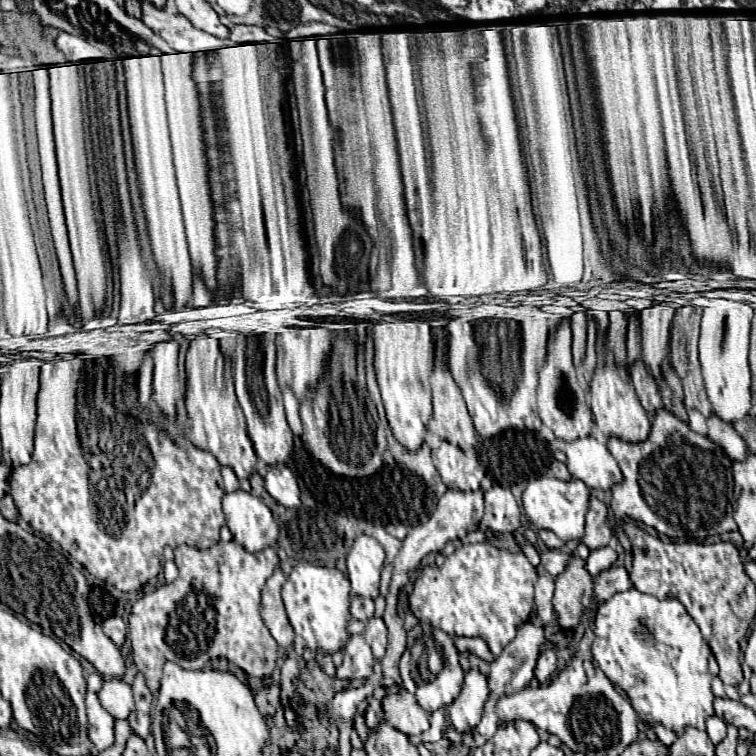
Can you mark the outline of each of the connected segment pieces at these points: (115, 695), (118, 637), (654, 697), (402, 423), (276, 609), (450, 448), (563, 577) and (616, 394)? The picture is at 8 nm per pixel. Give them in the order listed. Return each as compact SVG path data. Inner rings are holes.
M109 679L99 689L99 701L103 703L103 709L109 711L115 719L127 719L133 711L133 693L131 685L123 679Z
M113 615L103 623L103 631L105 635L117 645L121 647L125 643L125 635L127 635L127 625L123 623L123 619L117 615Z
M635 589L615 593L597 609L591 655L609 681L627 693L631 707L647 725L663 723L683 735L685 727L705 729L705 719L713 715L707 645L697 623L675 599L659 601Z
M379 321L373 327L375 341L375 373L381 389L387 421L399 443L409 451L417 451L425 439L427 421L431 417L431 393L423 379L433 371L433 339L425 321Z
M277 567L261 591L261 617L267 625L267 629L271 631L271 635L275 637L275 641L281 647L289 647L289 645L293 645L295 633L285 615L285 607L283 607L283 599L281 599L283 583L285 583L285 575Z
M443 443L433 453L433 463L449 489L479 489L483 479L483 469L479 473L479 465L471 461L459 447Z
M571 553L567 569L555 579L553 607L557 611L557 623L563 631L573 631L583 615L583 609L591 603L593 579L585 569L585 561Z
M599 369L593 375L593 381L591 381L591 411L593 411L597 427L609 437L619 437L623 441L641 443L641 441L647 439L647 435L651 431L649 417L647 417L645 409L641 407L637 395L635 395L635 389L619 377L617 369Z

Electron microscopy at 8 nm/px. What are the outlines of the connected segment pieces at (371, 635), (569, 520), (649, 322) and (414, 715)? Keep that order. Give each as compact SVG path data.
M371 617L365 627L365 641L371 645L375 659L381 659L385 655L387 647L387 627L381 617Z
M539 475L531 479L523 491L523 509L527 513L527 519L537 529L549 529L563 541L583 537L587 503L589 503L589 487L579 479L561 481L551 475Z
M667 303L643 309L641 319L641 359L653 377L661 377L661 363L669 353L671 325L675 309Z
M405 689L397 695L389 693L381 699L379 719L387 721L391 727L403 731L405 735L421 735L429 729L429 713L423 711L415 697Z

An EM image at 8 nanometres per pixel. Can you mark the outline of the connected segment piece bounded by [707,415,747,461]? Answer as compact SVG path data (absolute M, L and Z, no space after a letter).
M711 415L707 419L709 425L709 439L723 447L723 451L729 455L731 461L743 461L747 457L747 443L745 439L733 429L731 423L723 423L717 415Z

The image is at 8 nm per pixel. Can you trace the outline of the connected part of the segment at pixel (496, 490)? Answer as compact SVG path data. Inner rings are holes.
M495 485L485 491L485 517L481 520L483 527L499 533L517 533L521 527L519 517L519 505L509 489Z

